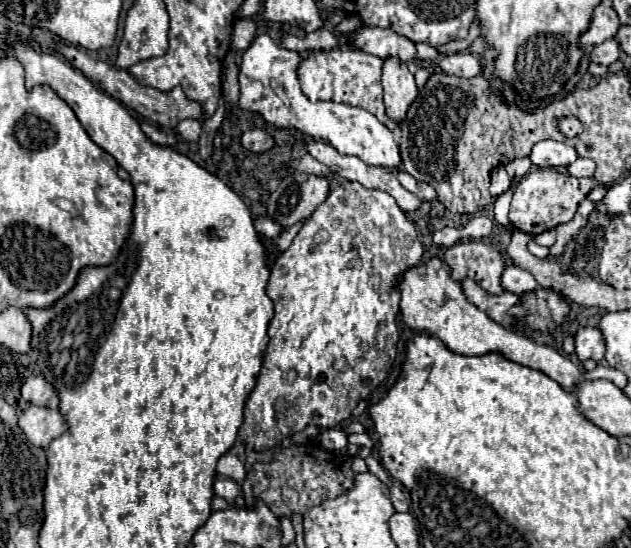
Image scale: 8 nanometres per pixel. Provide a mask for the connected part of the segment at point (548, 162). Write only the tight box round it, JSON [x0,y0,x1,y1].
[531,140,577,168]

